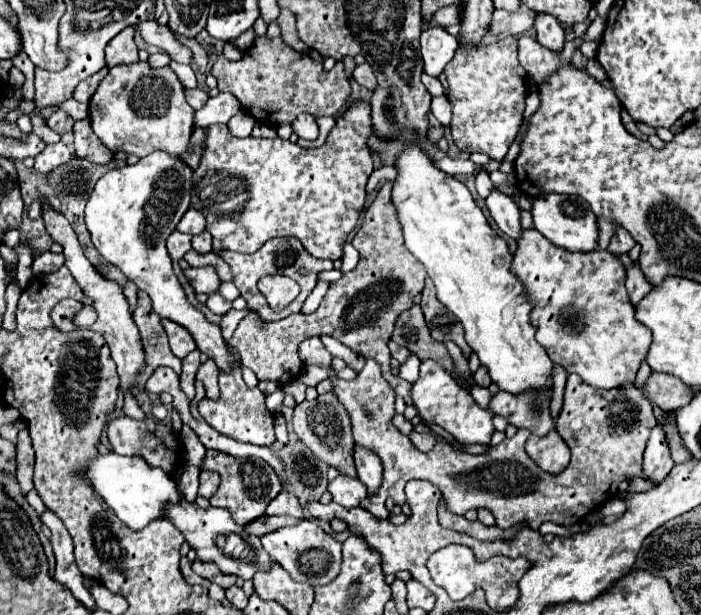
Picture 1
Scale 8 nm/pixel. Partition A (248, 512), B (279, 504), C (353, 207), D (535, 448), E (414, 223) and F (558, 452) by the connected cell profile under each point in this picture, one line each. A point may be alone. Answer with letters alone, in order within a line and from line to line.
A
B
C
D F
E

